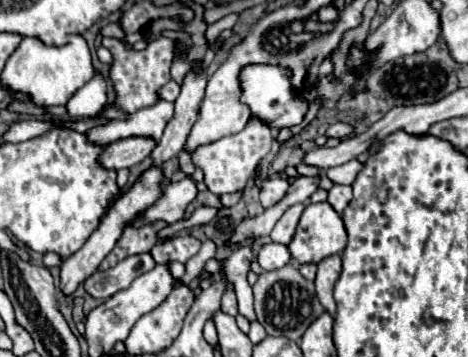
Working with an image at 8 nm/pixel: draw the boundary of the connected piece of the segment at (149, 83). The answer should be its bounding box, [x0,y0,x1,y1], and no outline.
[103,37,173,113]

